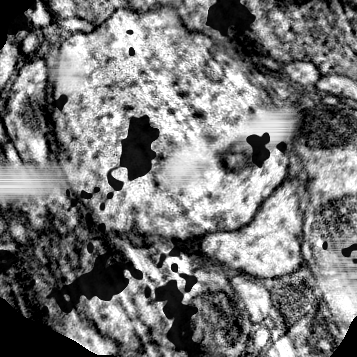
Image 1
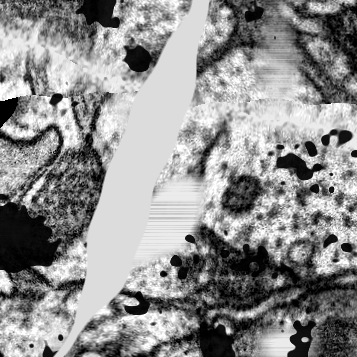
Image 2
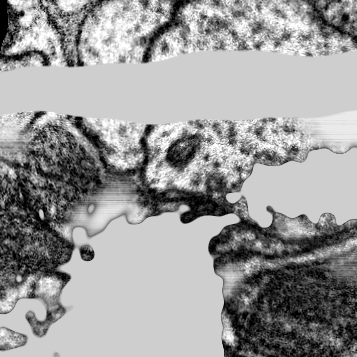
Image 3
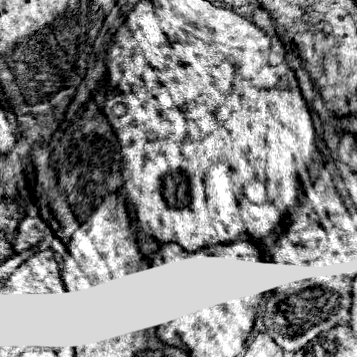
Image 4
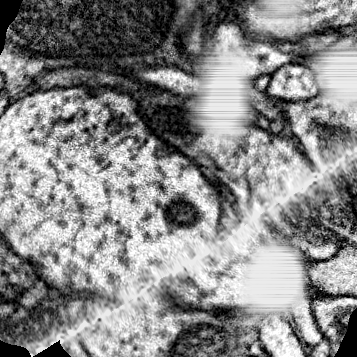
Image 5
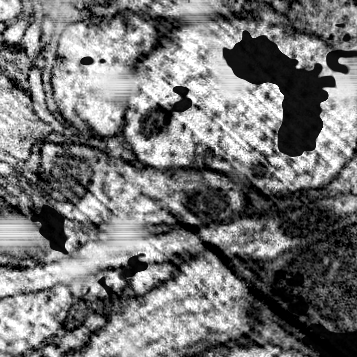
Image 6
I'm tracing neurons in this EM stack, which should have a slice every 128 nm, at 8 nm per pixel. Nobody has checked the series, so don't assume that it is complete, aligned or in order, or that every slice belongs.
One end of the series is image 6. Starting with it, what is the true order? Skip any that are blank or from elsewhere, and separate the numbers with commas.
6, 5, 3, 4, 2, 1

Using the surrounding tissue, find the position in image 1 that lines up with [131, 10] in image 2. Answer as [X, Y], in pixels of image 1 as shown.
[139, 298]

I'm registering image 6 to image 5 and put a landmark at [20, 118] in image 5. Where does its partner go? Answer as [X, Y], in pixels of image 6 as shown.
[337, 147]

